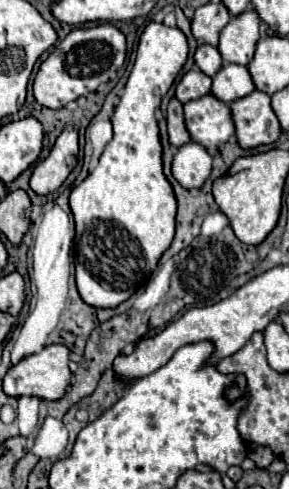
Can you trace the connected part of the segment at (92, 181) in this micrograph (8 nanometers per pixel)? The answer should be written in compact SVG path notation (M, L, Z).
M150 22L138 40L136 62L124 86L124 94L114 108L112 126L114 138L104 148L98 166L78 184L70 194L70 208L76 220L74 238L74 264L76 264L76 286L82 300L94 308L116 308L128 300L138 288L142 288L154 272L160 256L168 250L174 238L176 198L170 182L162 172L162 146L156 122L156 108L162 96L174 84L178 72L188 58L188 42L180 28L168 28L164 24Z

